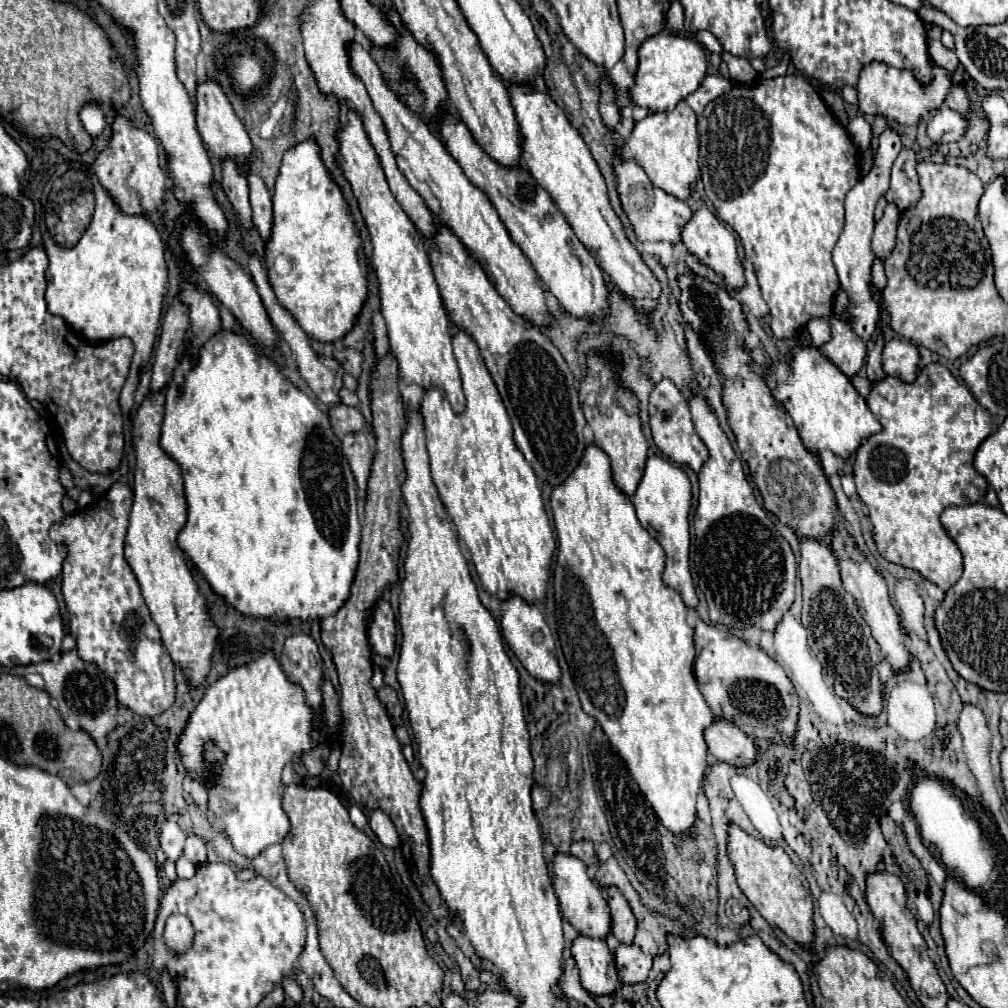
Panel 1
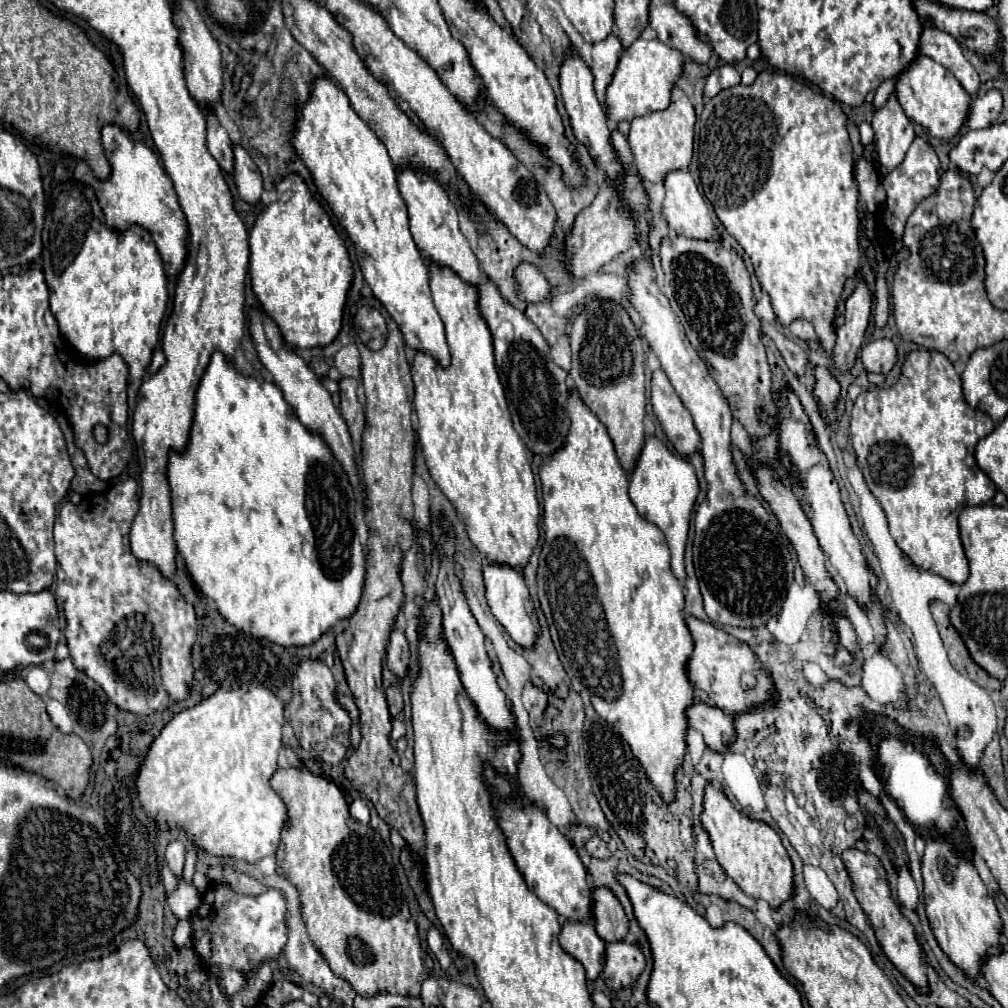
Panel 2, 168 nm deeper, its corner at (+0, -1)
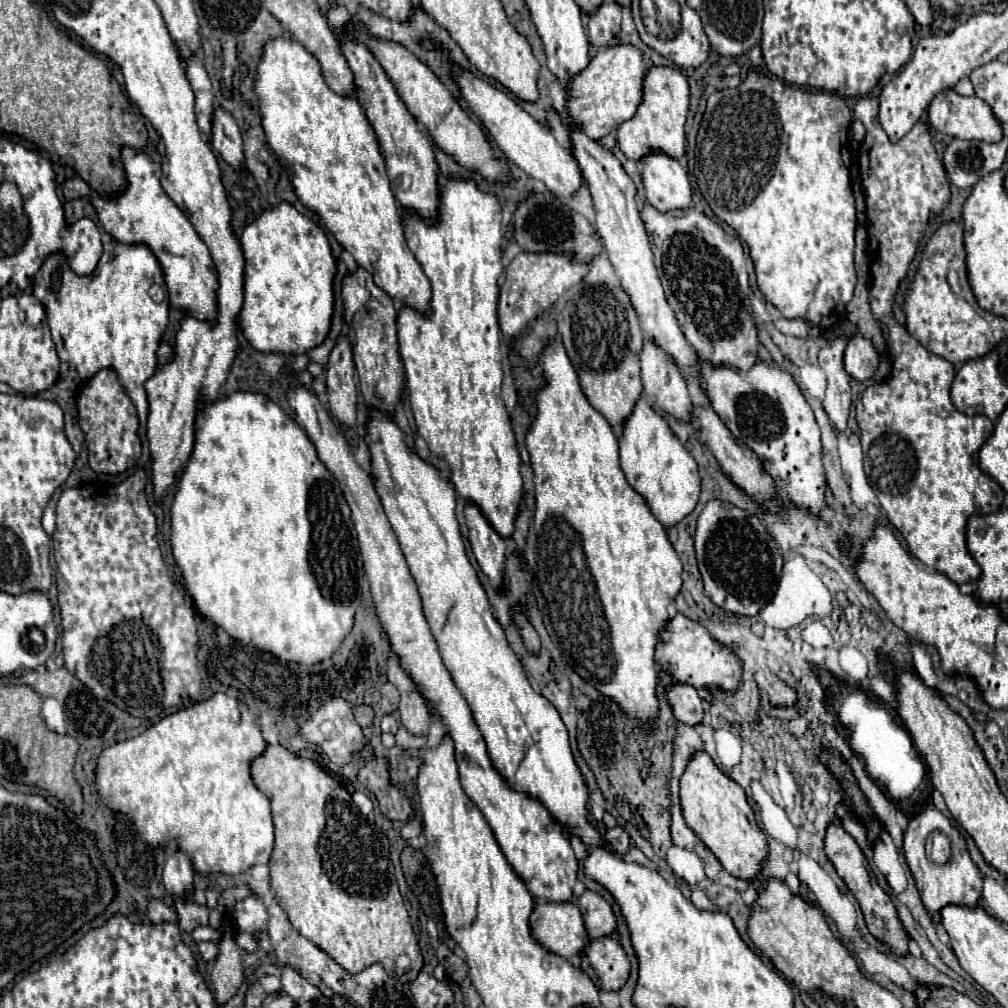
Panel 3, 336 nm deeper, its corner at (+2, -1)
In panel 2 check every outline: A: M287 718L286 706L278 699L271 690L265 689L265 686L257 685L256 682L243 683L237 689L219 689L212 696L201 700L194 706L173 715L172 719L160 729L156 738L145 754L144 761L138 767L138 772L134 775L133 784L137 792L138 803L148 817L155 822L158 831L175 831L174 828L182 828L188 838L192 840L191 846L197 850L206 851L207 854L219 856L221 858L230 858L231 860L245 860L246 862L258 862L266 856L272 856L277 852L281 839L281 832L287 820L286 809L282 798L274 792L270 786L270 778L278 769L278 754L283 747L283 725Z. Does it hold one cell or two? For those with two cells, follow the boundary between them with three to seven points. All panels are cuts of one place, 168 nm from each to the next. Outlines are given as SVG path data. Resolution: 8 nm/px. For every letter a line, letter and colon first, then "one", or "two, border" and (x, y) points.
A: one

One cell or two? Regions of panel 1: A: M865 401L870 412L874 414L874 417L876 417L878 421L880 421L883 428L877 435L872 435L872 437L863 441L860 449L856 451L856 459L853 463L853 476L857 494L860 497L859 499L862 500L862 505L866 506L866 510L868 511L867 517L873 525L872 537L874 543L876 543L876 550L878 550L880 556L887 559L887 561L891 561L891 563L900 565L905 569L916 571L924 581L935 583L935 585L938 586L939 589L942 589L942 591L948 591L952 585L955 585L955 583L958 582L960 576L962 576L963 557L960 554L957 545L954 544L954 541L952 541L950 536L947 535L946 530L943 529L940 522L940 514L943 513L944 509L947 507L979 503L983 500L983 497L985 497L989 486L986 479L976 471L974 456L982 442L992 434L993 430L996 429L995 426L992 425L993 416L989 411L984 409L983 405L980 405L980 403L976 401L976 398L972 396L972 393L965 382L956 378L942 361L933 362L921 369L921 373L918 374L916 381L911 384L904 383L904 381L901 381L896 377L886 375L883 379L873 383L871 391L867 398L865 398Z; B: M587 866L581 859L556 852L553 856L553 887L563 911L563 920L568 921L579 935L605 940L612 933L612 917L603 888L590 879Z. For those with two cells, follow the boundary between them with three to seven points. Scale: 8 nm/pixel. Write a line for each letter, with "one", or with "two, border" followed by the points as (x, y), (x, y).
A: one
B: one

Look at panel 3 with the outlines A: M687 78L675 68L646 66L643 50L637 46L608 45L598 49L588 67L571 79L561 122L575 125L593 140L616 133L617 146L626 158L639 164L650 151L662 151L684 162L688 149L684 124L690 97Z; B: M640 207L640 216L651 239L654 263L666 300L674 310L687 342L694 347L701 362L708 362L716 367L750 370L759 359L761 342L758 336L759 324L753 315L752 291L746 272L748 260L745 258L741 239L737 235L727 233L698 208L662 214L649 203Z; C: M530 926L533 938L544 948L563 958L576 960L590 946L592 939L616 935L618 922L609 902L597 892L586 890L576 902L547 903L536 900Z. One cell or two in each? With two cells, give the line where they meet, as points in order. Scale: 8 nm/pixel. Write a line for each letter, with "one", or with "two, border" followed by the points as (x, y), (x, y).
A: two, border (650, 69), (643, 78), (641, 102), (637, 110), (616, 129), (616, 132)
B: one
C: two, border (576, 902), (585, 930), (591, 939)

